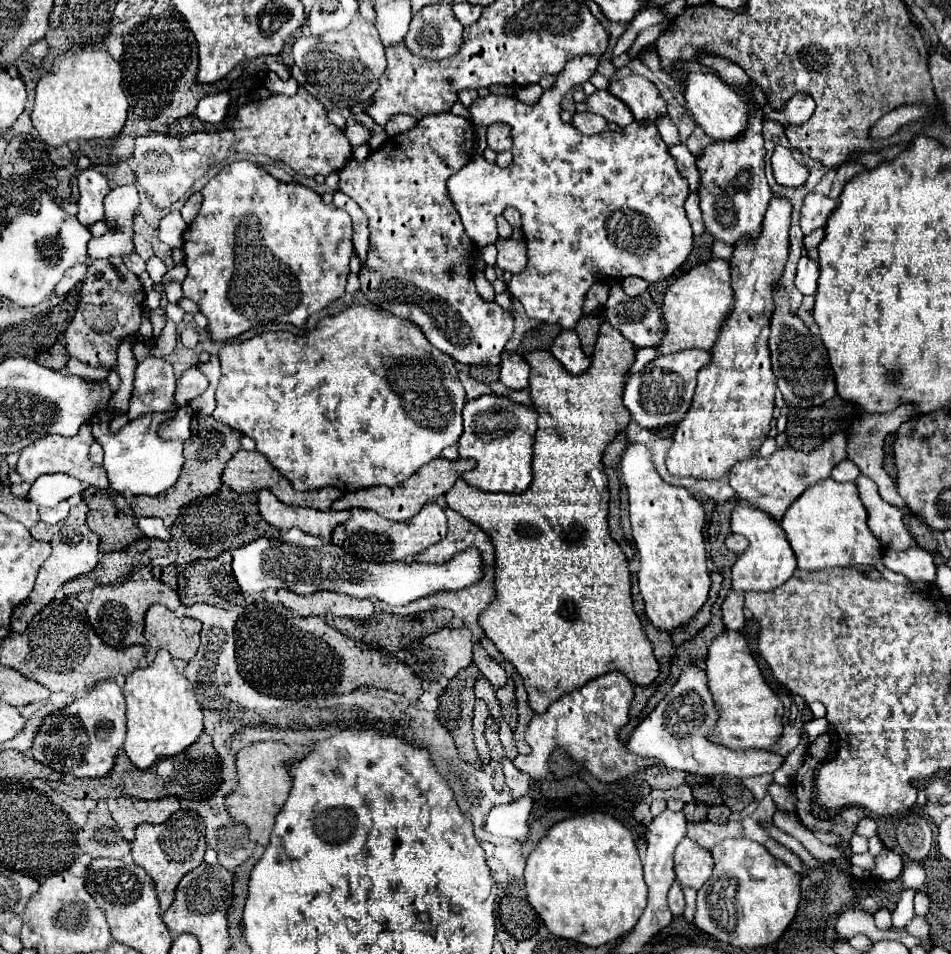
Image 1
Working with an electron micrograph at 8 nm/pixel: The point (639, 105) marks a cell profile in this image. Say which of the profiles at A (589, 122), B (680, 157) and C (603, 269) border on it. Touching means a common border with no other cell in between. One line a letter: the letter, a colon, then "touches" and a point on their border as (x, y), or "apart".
A: apart
B: apart
C: touches (645, 121)

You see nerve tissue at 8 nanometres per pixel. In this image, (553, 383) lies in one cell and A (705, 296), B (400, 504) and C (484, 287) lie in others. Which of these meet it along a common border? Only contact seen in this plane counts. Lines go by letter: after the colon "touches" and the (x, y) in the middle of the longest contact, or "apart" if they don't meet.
A: touches (631, 364)
B: touches (452, 485)
C: apart

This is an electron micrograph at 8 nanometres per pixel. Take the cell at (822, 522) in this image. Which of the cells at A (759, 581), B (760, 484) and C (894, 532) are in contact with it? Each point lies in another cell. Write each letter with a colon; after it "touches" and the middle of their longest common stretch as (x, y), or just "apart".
A: touches (789, 543)
B: touches (801, 494)
C: touches (867, 517)

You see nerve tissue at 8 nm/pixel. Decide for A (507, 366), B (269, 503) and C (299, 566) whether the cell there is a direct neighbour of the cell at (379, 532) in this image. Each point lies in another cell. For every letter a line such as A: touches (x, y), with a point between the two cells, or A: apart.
A: apart
B: touches (339, 524)
C: touches (366, 560)

